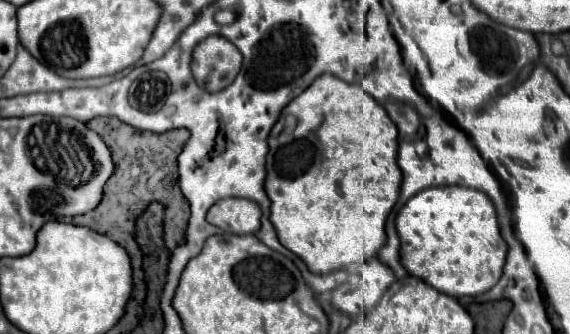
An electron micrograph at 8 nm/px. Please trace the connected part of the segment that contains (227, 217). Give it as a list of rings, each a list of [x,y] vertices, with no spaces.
[[[223,198],[215,202],[207,212],[207,222],[231,232],[231,234],[253,234],[259,230],[261,208],[245,198]]]

